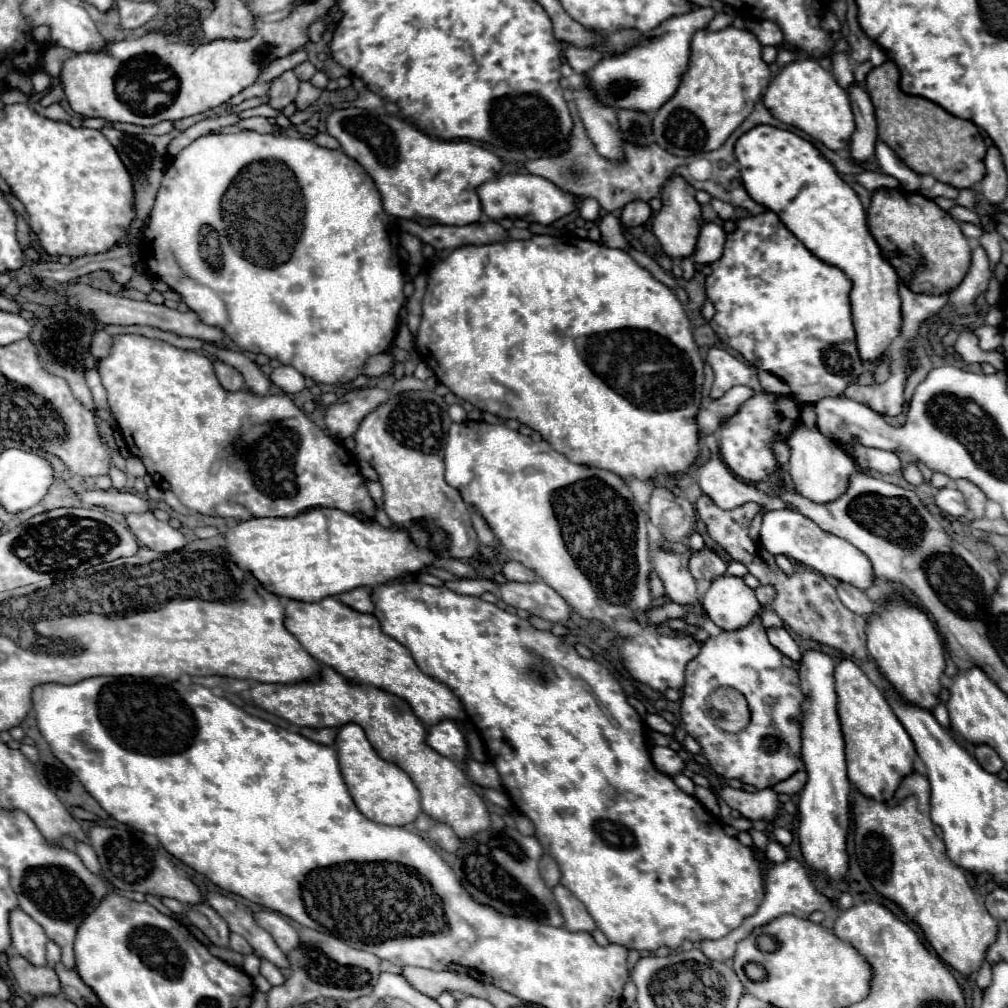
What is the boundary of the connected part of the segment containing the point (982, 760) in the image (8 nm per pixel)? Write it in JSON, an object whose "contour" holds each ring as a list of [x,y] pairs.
{"contour":[[[978,745],[974,757],[976,757],[976,761],[978,761],[986,771],[990,771],[990,773],[998,773],[998,771],[1004,767],[1004,763],[1002,763],[1002,759],[998,757],[998,753],[996,753],[992,747],[988,747],[988,745]]]}

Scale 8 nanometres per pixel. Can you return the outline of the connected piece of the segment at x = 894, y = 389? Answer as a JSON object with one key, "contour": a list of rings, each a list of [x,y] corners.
{"contour":[[[900,357],[892,363],[892,375],[888,377],[886,383],[870,385],[870,387],[862,387],[854,383],[846,389],[846,397],[864,403],[866,407],[870,407],[880,415],[896,417],[904,409],[904,381],[908,373],[910,373],[908,363],[904,357]]]}

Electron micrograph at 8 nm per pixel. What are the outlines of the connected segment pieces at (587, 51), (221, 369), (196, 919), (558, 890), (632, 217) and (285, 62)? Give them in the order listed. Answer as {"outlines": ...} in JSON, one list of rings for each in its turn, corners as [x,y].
{"outlines":[[[[570,45],[564,53],[566,53],[566,61],[574,69],[574,73],[580,73],[580,75],[584,75],[590,67],[594,67],[602,59],[602,53],[592,49],[592,47],[582,49],[582,47]]],[[[216,361],[214,363],[214,371],[216,371],[216,377],[218,377],[220,385],[226,391],[240,391],[244,387],[244,379],[242,379],[242,375],[234,367],[228,367],[222,361]]],[[[200,903],[196,907],[190,907],[186,911],[186,921],[190,925],[198,927],[212,941],[212,945],[228,949],[228,945],[230,945],[228,925],[212,907],[208,907],[208,903]]],[[[562,885],[554,887],[554,897],[558,901],[558,907],[562,911],[562,917],[564,917],[564,927],[568,931],[586,931],[586,933],[592,933],[596,929],[594,921],[590,919],[586,907]]],[[[632,201],[624,207],[622,211],[622,223],[626,227],[638,227],[642,223],[646,223],[652,215],[652,209],[646,201]]],[[[304,49],[292,53],[288,57],[284,57],[284,59],[276,59],[274,63],[270,63],[270,67],[266,67],[266,71],[262,71],[260,81],[268,83],[270,79],[280,76],[285,71],[294,69],[300,63],[304,63],[304,61],[308,61],[308,53]]]]}

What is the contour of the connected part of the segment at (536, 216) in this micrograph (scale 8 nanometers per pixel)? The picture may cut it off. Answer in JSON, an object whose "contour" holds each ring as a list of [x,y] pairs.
{"contour":[[[530,173],[504,175],[494,181],[486,181],[482,187],[478,187],[478,197],[482,201],[482,211],[492,221],[500,221],[504,217],[510,217],[510,219],[528,219],[528,221],[536,221],[542,225],[552,225],[576,209],[576,203],[574,203],[576,197],[572,193],[562,193],[548,179],[542,179],[538,175],[530,175]]]}

